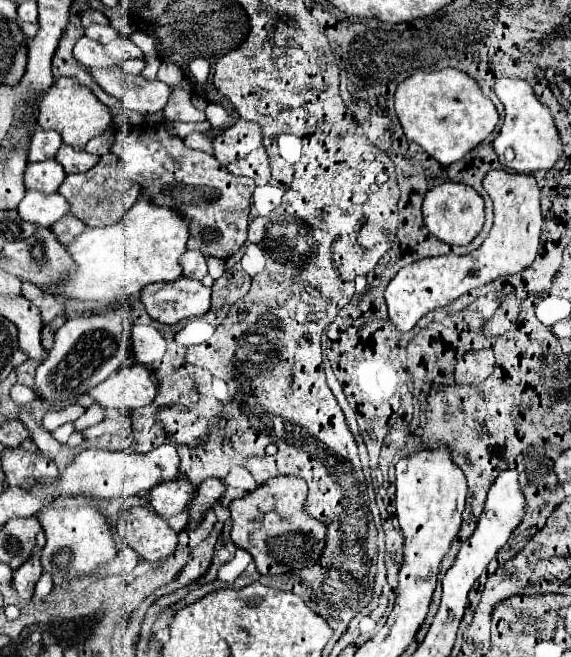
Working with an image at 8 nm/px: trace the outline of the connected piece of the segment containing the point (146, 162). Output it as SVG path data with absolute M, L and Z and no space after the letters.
M139 124L133 126L131 132L119 132L113 144L113 154L119 158L119 176L139 182L141 192L149 194L155 204L165 204L171 208L181 210L185 216L191 218L191 248L201 250L205 256L215 258L229 258L237 252L247 240L247 226L249 226L249 204L255 190L255 182L245 176L233 176L223 164L219 164L213 156L201 150L191 150L183 144L181 138L169 134L163 124Z

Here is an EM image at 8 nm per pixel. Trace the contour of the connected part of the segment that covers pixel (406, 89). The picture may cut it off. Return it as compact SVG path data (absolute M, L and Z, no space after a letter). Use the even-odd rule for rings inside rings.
M457 68L417 72L403 80L395 92L395 112L401 120L405 136L417 142L443 166L457 162L481 144L499 120L495 104L483 94L477 80Z

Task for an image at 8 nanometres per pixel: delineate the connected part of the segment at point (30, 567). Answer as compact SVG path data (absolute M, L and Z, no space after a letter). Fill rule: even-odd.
M39 550L33 552L33 556L29 558L29 562L25 562L25 566L21 566L19 570L13 572L13 588L17 590L21 600L29 600L33 596L33 588L37 584L37 580L41 578L41 562L39 562Z

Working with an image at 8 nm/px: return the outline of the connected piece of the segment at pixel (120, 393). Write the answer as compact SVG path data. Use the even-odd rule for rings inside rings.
M133 364L117 370L105 382L89 390L89 396L109 410L135 410L153 402L157 394L155 372L149 366Z

